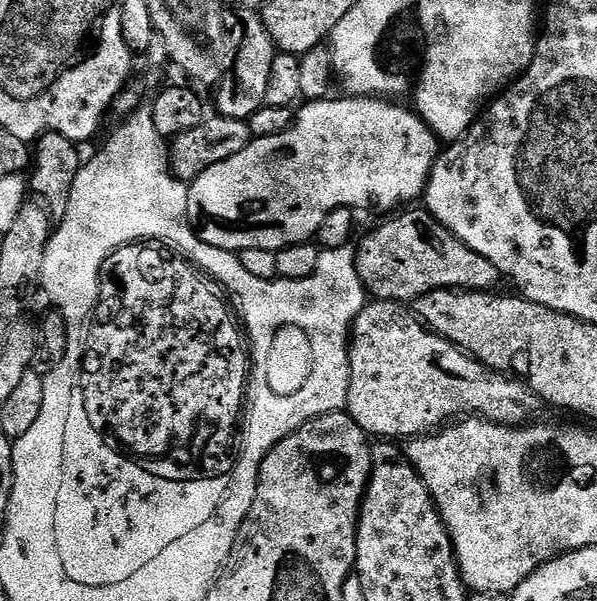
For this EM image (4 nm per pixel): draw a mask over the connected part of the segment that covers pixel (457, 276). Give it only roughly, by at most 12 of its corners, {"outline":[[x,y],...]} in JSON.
{"outline":[[422,207],[355,248],[363,291],[414,302],[500,287],[497,266]]}

